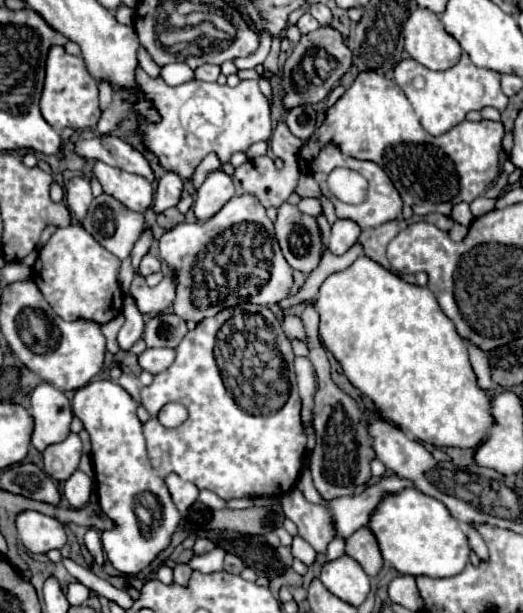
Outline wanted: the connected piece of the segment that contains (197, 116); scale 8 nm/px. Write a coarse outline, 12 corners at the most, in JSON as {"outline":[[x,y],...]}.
{"outline":[[137,67],[161,117],[135,133],[191,181],[205,155],[229,163],[271,137],[257,81],[171,87]]}

